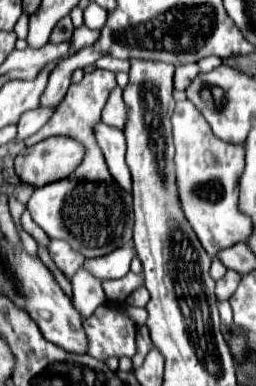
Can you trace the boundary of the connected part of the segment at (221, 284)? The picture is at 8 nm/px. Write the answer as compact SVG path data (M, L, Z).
M227 271L227 275L217 281L217 289L215 289L217 301L227 301L235 293L237 285L239 285L239 273Z

